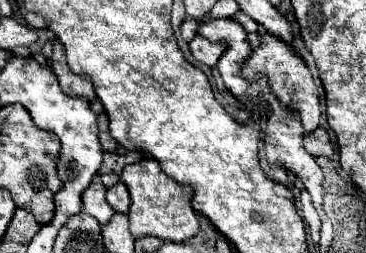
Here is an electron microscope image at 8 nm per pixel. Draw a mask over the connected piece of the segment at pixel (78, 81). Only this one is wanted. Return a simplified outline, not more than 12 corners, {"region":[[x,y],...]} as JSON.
{"region":[[53,40],[51,68],[67,96],[93,102],[87,76],[71,72],[61,40]]}

